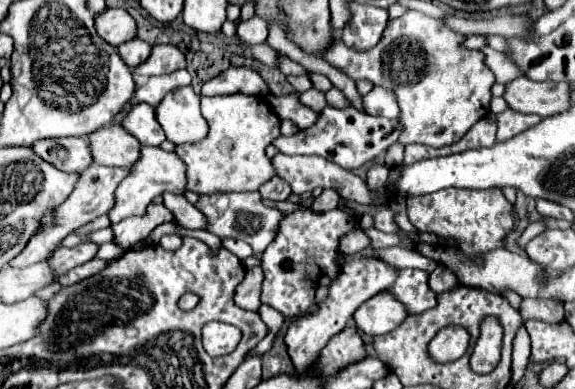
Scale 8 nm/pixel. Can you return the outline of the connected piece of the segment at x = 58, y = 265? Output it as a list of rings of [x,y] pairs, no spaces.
[[[83,242],[75,248],[59,248],[53,252],[51,256],[51,270],[55,270],[55,274],[65,274],[75,266],[85,264],[87,260],[91,260],[97,252],[97,244],[93,242]]]

